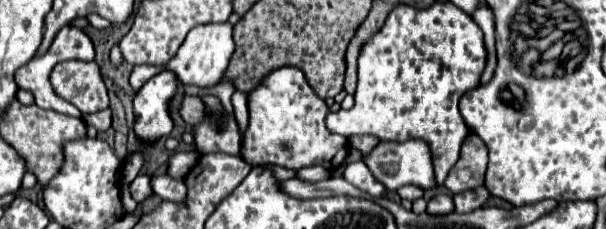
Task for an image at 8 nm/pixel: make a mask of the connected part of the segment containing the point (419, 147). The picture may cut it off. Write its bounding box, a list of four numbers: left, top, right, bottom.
[362,140,434,190]

